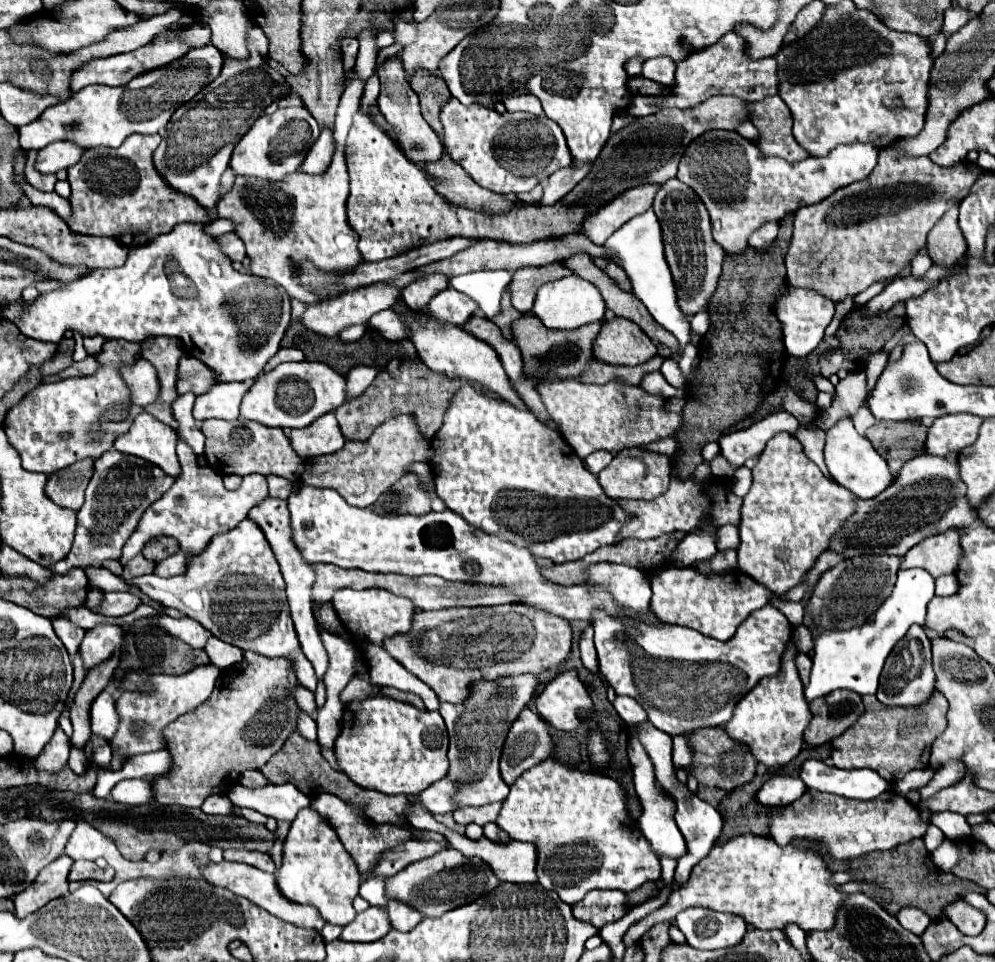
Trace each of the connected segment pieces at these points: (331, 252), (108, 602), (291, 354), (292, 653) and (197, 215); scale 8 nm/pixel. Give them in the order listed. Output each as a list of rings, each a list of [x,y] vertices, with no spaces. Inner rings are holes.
[[[364,28],[358,34],[358,42],[360,42],[360,52],[354,66],[358,78],[346,84],[344,94],[340,98],[336,122],[332,128],[334,156],[330,166],[318,176],[296,170],[294,174],[288,174],[288,178],[282,178],[280,182],[236,176],[232,190],[226,192],[216,206],[220,218],[230,218],[236,222],[236,234],[242,238],[242,242],[246,244],[246,254],[252,258],[250,272],[274,280],[276,284],[286,288],[290,298],[296,298],[300,302],[320,302],[330,296],[344,294],[348,290],[338,284],[328,284],[320,292],[308,290],[306,286],[300,284],[300,276],[296,272],[298,262],[312,260],[320,270],[328,274],[332,282],[336,282],[342,274],[350,272],[356,264],[362,262],[362,256],[356,248],[358,244],[356,232],[350,228],[346,220],[346,198],[350,188],[348,188],[348,170],[344,162],[344,142],[348,128],[352,126],[352,116],[360,106],[364,80],[374,74],[378,44],[370,28]]]
[[[108,592],[104,596],[104,602],[102,602],[102,608],[100,608],[100,614],[104,616],[126,616],[130,612],[134,612],[140,604],[140,596],[132,594],[132,592]]]
[[[280,348],[270,360],[268,360],[268,364],[264,366],[264,372],[270,372],[270,370],[274,370],[278,364],[282,364],[282,362],[302,362],[304,361],[304,354],[302,354],[302,350],[298,350],[298,348]]]
[[[242,520],[234,530],[216,534],[202,554],[186,560],[186,574],[172,578],[158,578],[146,574],[142,578],[126,580],[128,586],[136,586],[146,596],[162,602],[166,608],[176,608],[184,616],[200,622],[216,638],[240,650],[254,650],[262,656],[286,656],[294,662],[294,670],[300,686],[316,690],[318,678],[312,664],[302,654],[290,608],[286,602],[284,582],[274,552],[264,538],[262,530],[252,520]]]
[[[132,134],[118,148],[98,146],[86,150],[82,160],[68,168],[68,182],[72,188],[68,202],[72,206],[72,216],[66,224],[74,234],[108,236],[126,248],[134,248],[170,232],[180,222],[208,220],[202,206],[162,182],[152,162],[152,154],[160,140],[160,134]]]

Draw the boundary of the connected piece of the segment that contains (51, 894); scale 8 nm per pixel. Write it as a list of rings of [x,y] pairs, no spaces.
[[[60,856],[50,866],[46,866],[38,878],[22,892],[12,898],[14,916],[26,918],[28,914],[40,910],[50,900],[68,894],[68,872],[72,866],[72,858]]]

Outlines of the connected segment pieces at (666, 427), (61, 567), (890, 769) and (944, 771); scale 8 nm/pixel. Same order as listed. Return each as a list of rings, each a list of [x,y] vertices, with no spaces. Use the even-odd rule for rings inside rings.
[[[560,380],[546,386],[538,386],[538,394],[546,404],[552,420],[558,424],[558,432],[578,458],[586,458],[596,450],[620,452],[624,448],[648,444],[678,432],[682,424],[682,414],[668,412],[664,408],[666,398],[646,394],[638,386],[628,386],[622,382],[598,384],[580,384],[576,380]]]
[[[108,450],[106,454],[102,454],[94,462],[94,474],[86,488],[84,504],[76,514],[78,526],[72,550],[64,560],[50,566],[50,570],[56,574],[66,574],[72,568],[102,568],[104,560],[120,560],[122,546],[136,530],[136,524],[146,506],[160,498],[160,494],[164,494],[172,486],[172,482],[172,476],[166,476],[158,466],[142,458],[128,456],[118,450]]]
[[[934,692],[930,702],[910,708],[882,706],[876,696],[862,696],[862,702],[866,710],[858,722],[832,740],[832,764],[836,768],[872,768],[888,782],[898,782],[910,770],[928,768],[930,746],[948,726],[948,700]]]
[[[948,762],[948,764],[946,764],[944,768],[940,768],[940,770],[934,774],[934,778],[920,790],[922,798],[930,798],[930,796],[936,794],[938,790],[956,784],[956,782],[962,778],[964,772],[966,772],[966,770],[964,770],[964,764],[962,764],[962,762]]]

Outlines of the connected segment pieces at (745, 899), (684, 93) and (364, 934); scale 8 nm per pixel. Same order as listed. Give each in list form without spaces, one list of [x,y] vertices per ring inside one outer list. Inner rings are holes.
[[[738,834],[728,842],[714,846],[714,850],[694,866],[686,886],[674,890],[664,906],[632,924],[624,936],[624,944],[636,944],[654,922],[674,920],[678,912],[692,906],[738,914],[746,924],[758,930],[786,930],[788,924],[796,924],[806,934],[830,930],[834,928],[836,914],[846,898],[848,894],[840,892],[832,882],[832,872],[824,858],[812,848],[798,848],[792,844],[778,846],[770,836]]]
[[[736,32],[726,34],[714,46],[708,46],[706,50],[696,50],[686,60],[678,62],[676,82],[670,88],[670,96],[634,96],[628,106],[628,112],[658,112],[658,108],[686,110],[718,94],[738,96],[742,100],[750,98],[746,102],[758,102],[766,96],[778,94],[778,76],[776,76],[774,56],[762,58],[762,60],[750,60],[746,50],[748,50],[748,44],[744,38],[740,38]],[[746,64],[772,64],[772,66],[746,66]]]
[[[370,906],[368,910],[360,912],[354,922],[344,926],[342,932],[342,940],[348,942],[376,942],[380,940],[386,932],[390,932],[390,920],[388,914],[378,908],[378,906]]]

